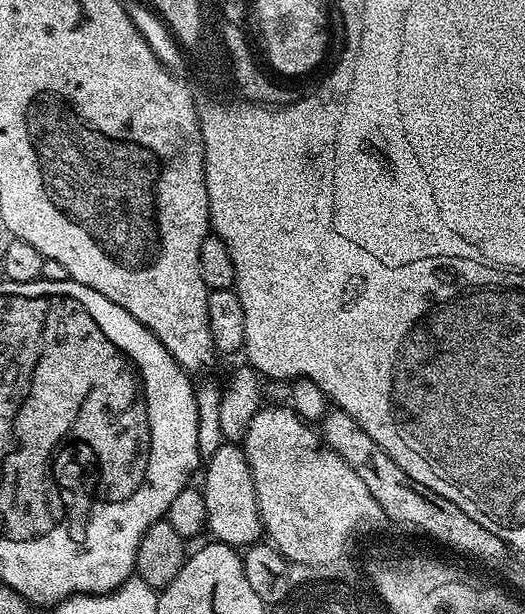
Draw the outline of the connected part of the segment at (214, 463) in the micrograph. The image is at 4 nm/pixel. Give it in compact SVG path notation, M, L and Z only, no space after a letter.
M224 441L206 462L203 468L204 483L201 484L203 504L206 505L205 526L217 542L237 549L252 546L263 534L257 495L254 493L253 474L245 459L243 448L232 441Z

